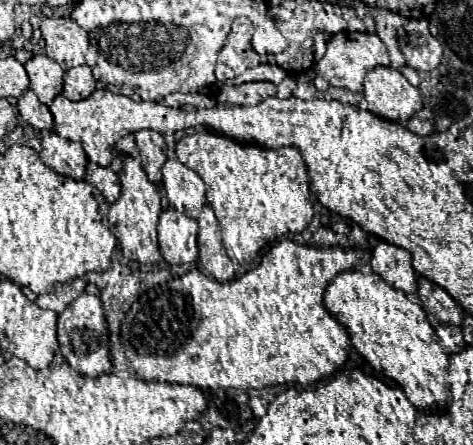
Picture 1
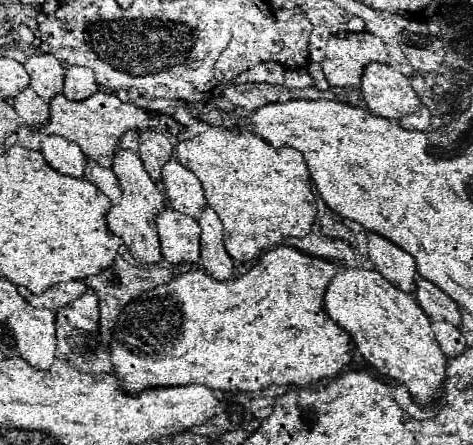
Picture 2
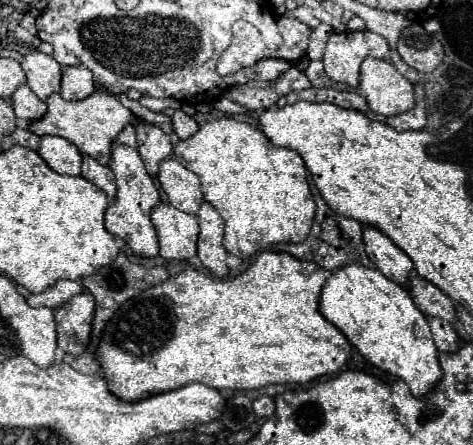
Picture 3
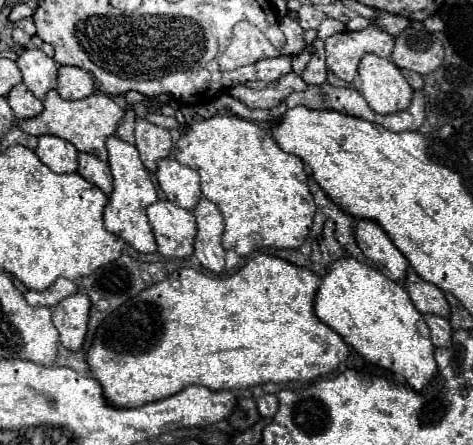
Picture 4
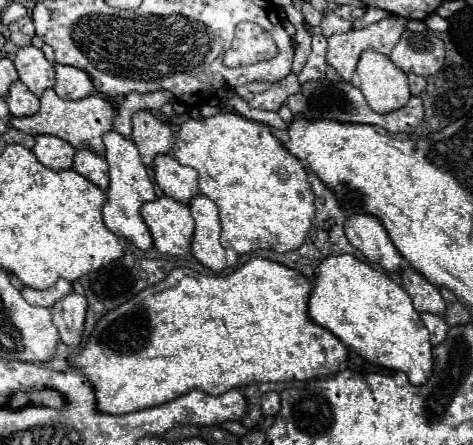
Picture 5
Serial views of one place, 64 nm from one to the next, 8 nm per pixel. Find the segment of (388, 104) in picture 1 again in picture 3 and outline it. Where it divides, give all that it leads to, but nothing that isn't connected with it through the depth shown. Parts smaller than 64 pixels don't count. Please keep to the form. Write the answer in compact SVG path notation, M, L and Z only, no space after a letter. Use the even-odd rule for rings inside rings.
M368 56L362 62L356 91L360 92L368 100L372 112L378 112L378 114L384 114L384 116L392 116L392 114L410 110L414 106L414 92L412 90L414 90L414 86L394 68L394 64L390 60Z

